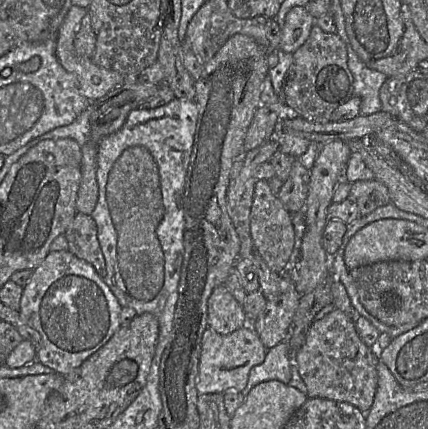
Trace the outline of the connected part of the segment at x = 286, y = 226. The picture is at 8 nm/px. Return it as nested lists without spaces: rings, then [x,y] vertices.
[[[257,180],[250,213],[250,231],[253,242],[266,264],[276,273],[283,274],[291,265],[295,244],[295,227],[292,214],[288,212],[279,197],[275,196],[268,181]]]

